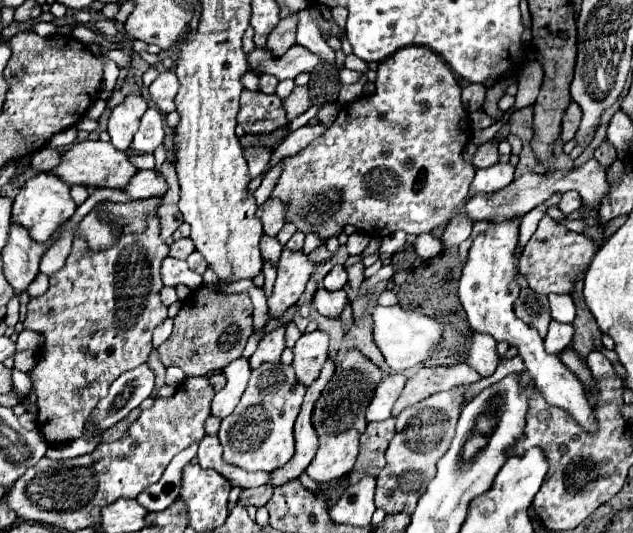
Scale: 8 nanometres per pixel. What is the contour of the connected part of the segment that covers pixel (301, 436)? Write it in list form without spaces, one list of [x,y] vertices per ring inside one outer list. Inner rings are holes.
[[[328,358],[326,364],[322,366],[322,372],[318,376],[318,380],[314,380],[314,384],[308,386],[306,390],[306,396],[304,396],[304,404],[300,408],[300,414],[298,414],[298,420],[296,420],[296,426],[294,426],[294,440],[296,440],[296,454],[292,456],[292,460],[282,466],[282,468],[276,468],[272,472],[272,480],[270,484],[272,486],[280,486],[280,484],[286,484],[288,480],[292,478],[298,478],[302,470],[306,470],[306,466],[312,462],[314,454],[316,454],[316,448],[318,448],[318,436],[314,432],[314,426],[312,426],[312,408],[314,408],[314,402],[318,400],[322,388],[326,386],[326,382],[332,378],[334,374],[334,362]]]

